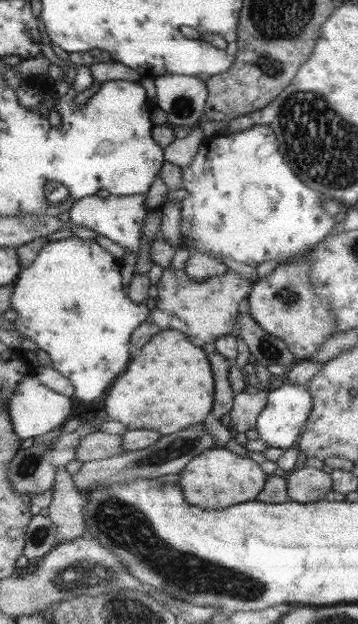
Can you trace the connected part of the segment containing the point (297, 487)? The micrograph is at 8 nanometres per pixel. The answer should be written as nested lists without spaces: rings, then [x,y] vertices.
[[[315,467],[294,469],[286,474],[288,496],[299,503],[316,502],[332,494],[331,476]]]

